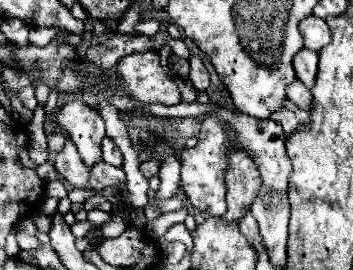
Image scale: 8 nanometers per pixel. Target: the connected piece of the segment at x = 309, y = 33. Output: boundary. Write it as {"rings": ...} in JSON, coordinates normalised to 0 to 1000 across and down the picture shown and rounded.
{"rings":[[[895,59],[861,67],[850,89],[850,119],[861,141],[861,170],[890,193],[901,193],[924,163],[935,163],[935,104],[918,74],[907,74]]]}

